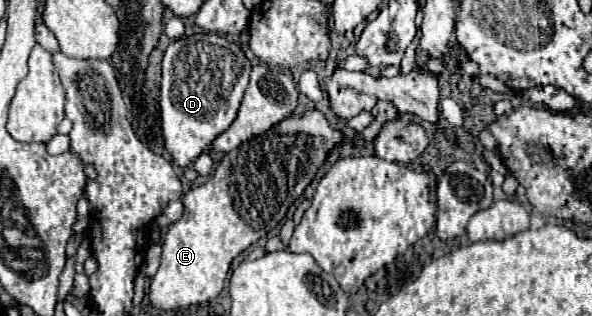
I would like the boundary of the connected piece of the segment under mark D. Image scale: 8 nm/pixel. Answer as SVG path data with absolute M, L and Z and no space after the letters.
M193 34L171 42L161 62L161 130L165 150L181 168L193 164L213 140L235 120L245 88L249 84L251 62L239 48L219 34Z

